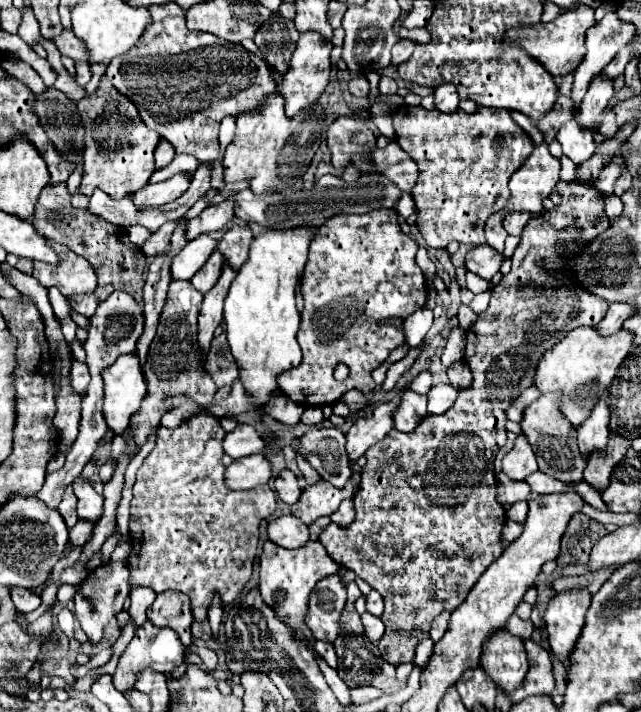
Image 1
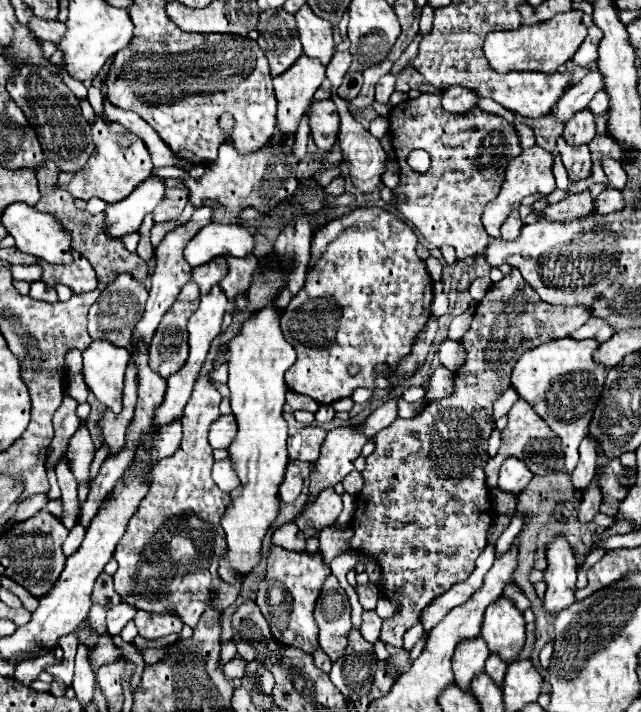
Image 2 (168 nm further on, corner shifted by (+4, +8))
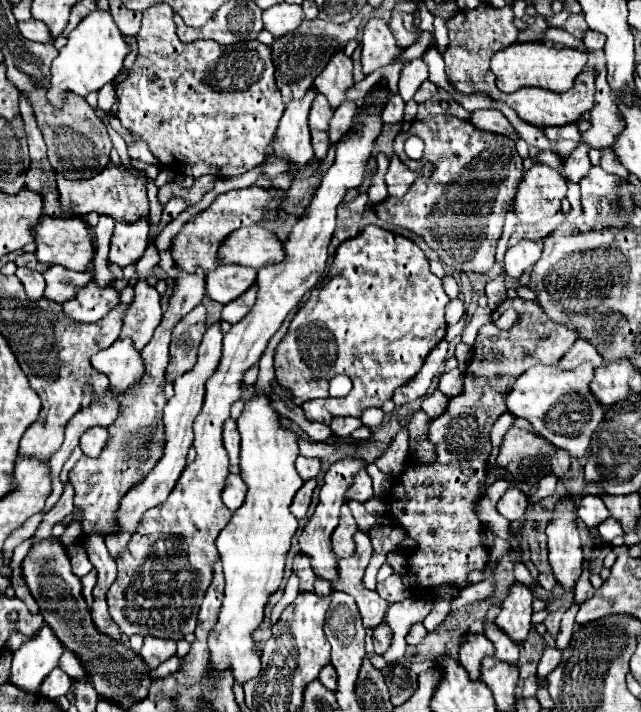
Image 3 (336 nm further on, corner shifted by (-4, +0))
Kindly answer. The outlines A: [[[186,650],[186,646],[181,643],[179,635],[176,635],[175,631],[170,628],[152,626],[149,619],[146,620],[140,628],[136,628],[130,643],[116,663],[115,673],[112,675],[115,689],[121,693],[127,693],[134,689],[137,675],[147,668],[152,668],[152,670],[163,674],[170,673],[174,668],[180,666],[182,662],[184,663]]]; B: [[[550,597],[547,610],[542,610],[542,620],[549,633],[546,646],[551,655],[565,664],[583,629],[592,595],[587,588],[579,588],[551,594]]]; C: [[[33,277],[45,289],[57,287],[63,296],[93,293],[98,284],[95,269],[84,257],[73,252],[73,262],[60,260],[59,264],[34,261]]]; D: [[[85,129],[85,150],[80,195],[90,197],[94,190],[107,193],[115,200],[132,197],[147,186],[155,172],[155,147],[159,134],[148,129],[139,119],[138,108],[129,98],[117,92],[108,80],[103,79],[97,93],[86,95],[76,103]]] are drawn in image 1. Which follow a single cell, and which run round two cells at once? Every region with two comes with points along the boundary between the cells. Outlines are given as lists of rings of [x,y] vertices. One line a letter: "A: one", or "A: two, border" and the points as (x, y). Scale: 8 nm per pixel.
A: one
B: one
C: one
D: one

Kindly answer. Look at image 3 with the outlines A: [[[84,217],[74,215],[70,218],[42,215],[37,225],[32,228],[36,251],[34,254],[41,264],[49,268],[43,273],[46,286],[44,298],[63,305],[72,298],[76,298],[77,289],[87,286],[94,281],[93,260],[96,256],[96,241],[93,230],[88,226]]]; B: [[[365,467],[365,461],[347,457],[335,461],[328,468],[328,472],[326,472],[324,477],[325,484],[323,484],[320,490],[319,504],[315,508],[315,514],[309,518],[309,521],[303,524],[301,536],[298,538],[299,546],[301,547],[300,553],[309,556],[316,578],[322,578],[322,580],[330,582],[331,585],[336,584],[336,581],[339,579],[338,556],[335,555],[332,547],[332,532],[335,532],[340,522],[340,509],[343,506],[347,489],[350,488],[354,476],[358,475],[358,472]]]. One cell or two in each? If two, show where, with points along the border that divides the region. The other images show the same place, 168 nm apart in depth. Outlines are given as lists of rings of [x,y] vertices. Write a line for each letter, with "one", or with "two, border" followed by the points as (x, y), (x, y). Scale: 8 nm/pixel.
A: two, border (49, 266), (60, 264), (78, 271), (92, 270)
B: one

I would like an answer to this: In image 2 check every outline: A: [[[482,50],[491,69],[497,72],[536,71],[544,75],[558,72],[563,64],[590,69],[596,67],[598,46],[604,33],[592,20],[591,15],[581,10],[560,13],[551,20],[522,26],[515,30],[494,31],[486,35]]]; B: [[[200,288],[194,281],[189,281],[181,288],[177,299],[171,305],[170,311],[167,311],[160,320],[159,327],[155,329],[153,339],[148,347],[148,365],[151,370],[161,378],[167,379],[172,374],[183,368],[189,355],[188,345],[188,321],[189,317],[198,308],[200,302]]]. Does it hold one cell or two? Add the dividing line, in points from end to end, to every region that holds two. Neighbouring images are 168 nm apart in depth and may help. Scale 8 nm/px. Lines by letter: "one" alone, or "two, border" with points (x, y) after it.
A: two, border (584, 14), (581, 20), (587, 32), (568, 61), (569, 63)
B: one

